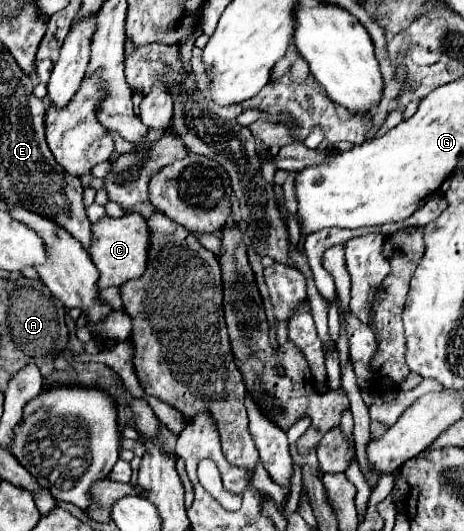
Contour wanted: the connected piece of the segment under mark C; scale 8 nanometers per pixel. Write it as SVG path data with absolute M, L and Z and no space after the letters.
M125 214L123 218L105 216L97 224L93 224L93 246L89 248L91 260L99 270L99 288L123 286L129 280L141 278L147 266L151 228L141 214Z

